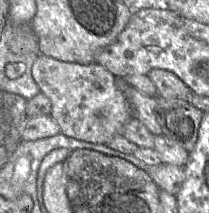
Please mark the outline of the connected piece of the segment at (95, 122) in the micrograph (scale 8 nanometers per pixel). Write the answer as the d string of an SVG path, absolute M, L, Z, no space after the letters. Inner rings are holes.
M39 54L31 73L40 92L50 99L50 115L64 135L86 142L105 144L114 136L122 135L125 124L133 116L118 78L96 62L84 65Z

